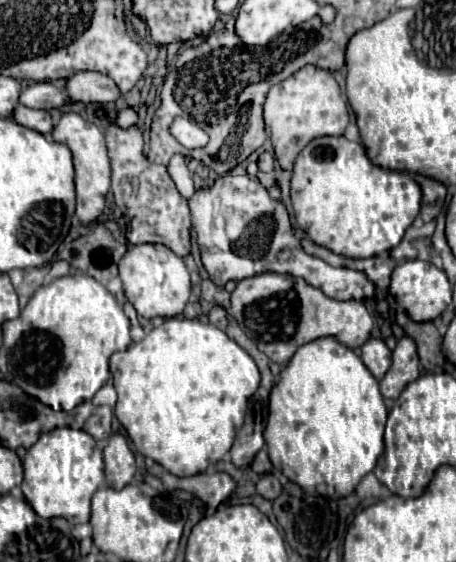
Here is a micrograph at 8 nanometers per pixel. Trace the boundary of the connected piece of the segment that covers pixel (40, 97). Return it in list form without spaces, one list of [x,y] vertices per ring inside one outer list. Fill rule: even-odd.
[[[32,82],[22,90],[20,104],[38,110],[52,110],[72,104],[72,100],[66,96],[66,90],[56,88],[52,82]]]

